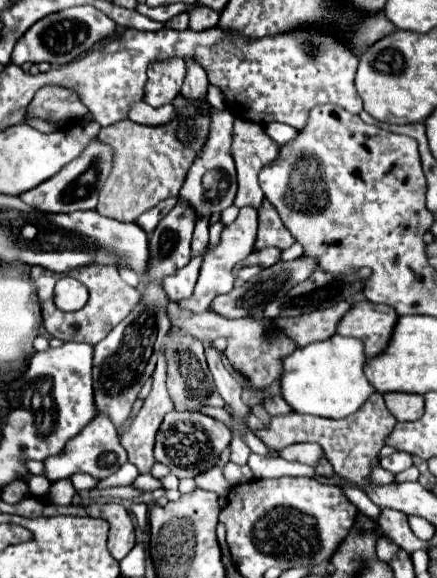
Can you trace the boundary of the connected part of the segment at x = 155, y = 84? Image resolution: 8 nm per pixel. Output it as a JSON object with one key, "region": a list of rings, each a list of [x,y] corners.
{"region":[[[171,59],[171,61],[155,62],[147,70],[147,85],[145,85],[145,103],[159,107],[173,103],[173,99],[181,91],[181,83],[185,79],[185,61]]]}

